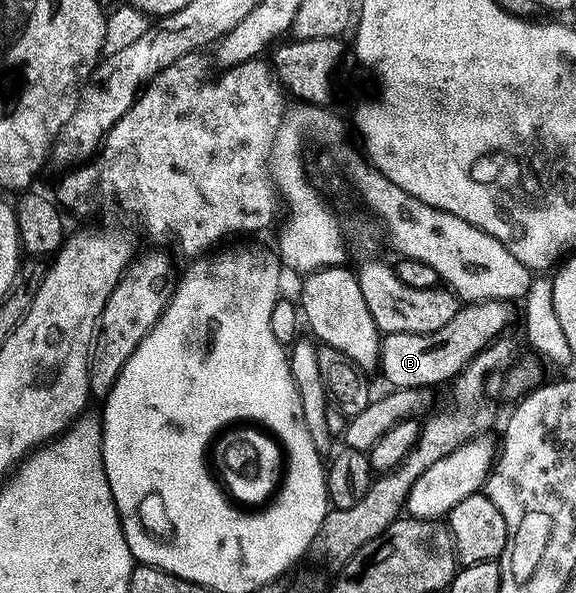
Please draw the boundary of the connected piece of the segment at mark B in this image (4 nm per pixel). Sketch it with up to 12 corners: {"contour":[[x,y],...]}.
{"contour":[[514,305],[458,307],[435,334],[388,334],[393,390],[454,380],[513,324]]}

